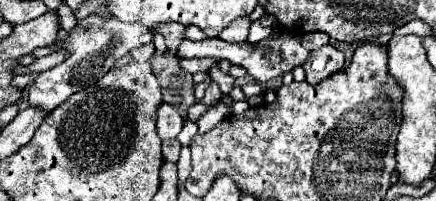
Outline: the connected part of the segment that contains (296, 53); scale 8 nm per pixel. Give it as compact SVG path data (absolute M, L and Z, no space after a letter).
M275 33L273 37L267 37L259 43L227 43L223 39L203 39L203 41L191 41L191 39L183 39L179 49L177 49L177 57L179 59L193 59L193 57L213 57L213 59L227 59L235 65L241 65L247 69L247 73L257 79L259 83L267 83L269 79L275 79L283 73L289 73L293 67L303 65L307 59L309 51L303 49L301 39L297 33Z

